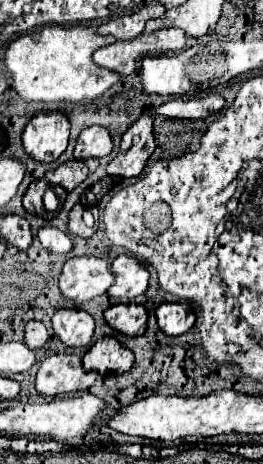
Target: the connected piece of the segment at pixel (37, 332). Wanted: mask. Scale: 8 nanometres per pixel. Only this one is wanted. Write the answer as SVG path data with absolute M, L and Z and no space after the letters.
M29 321L25 327L25 345L31 351L37 351L37 349L45 347L47 341L49 341L49 333L47 333L45 325L39 321Z

